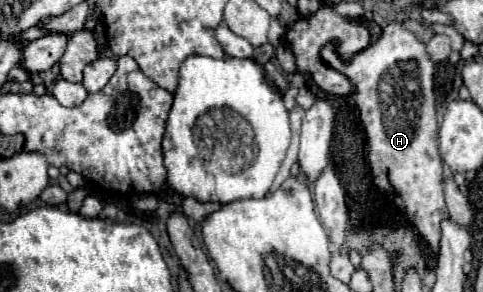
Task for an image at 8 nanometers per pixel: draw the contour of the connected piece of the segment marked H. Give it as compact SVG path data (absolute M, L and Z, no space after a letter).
M391 23L385 27L377 43L355 53L347 63L335 47L333 41L327 43L321 57L355 87L355 103L369 141L373 183L403 209L429 249L437 253L439 225L443 217L449 217L449 211L443 197L443 161L437 151L437 111L433 93L435 65L427 57L425 43L403 29L401 23Z

